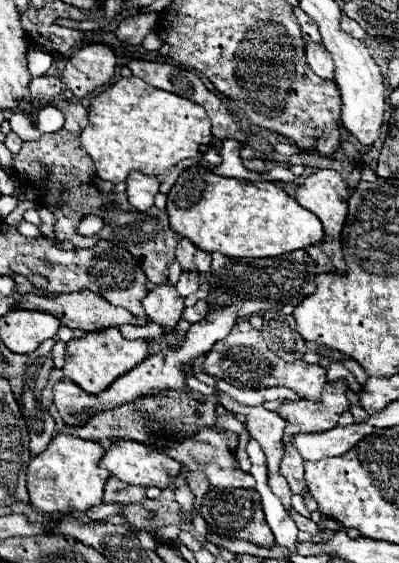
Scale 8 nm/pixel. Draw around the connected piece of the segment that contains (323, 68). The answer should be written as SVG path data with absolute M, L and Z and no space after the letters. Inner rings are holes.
M307 45L305 51L307 51L307 63L309 63L309 67L321 79L333 79L335 65L333 65L333 59L331 59L329 51L325 47L317 47L317 45Z

